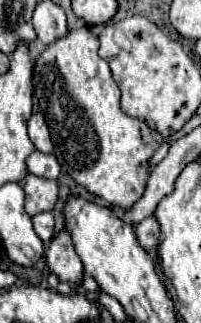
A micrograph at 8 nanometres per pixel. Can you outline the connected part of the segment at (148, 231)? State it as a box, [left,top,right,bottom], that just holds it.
[136,217,160,251]

